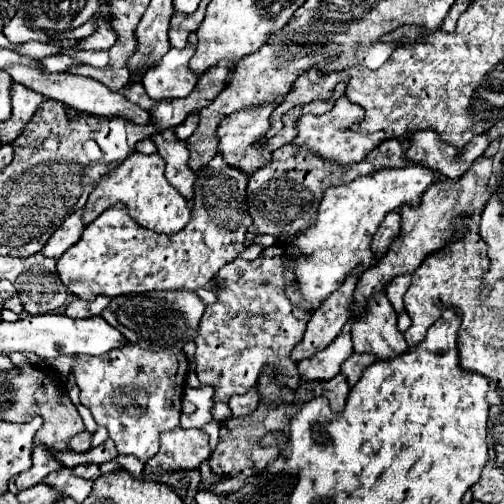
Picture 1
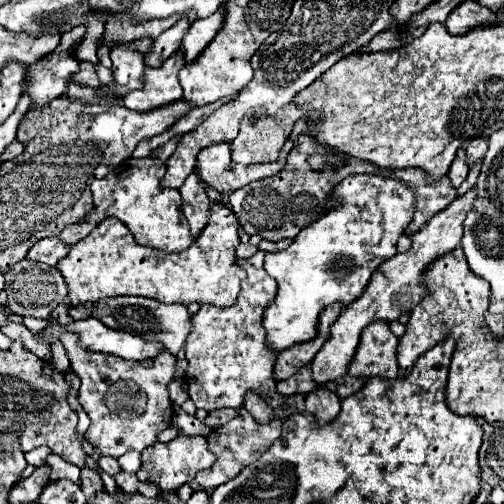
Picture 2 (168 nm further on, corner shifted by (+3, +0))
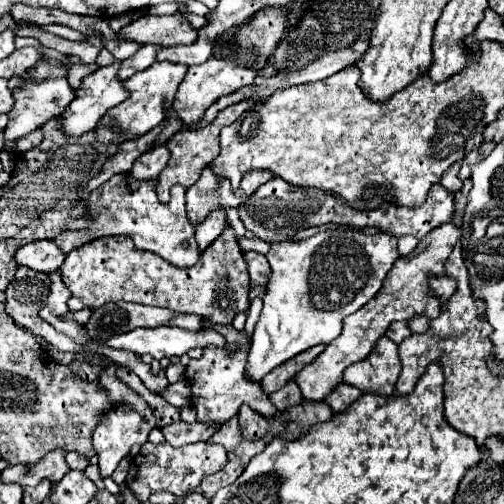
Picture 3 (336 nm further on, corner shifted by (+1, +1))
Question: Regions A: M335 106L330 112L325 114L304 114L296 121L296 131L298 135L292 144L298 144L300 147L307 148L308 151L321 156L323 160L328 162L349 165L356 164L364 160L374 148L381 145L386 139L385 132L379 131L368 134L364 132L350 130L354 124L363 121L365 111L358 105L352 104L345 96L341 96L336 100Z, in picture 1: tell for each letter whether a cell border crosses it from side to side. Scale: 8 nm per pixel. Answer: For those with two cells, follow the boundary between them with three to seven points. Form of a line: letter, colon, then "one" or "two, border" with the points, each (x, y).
A: one

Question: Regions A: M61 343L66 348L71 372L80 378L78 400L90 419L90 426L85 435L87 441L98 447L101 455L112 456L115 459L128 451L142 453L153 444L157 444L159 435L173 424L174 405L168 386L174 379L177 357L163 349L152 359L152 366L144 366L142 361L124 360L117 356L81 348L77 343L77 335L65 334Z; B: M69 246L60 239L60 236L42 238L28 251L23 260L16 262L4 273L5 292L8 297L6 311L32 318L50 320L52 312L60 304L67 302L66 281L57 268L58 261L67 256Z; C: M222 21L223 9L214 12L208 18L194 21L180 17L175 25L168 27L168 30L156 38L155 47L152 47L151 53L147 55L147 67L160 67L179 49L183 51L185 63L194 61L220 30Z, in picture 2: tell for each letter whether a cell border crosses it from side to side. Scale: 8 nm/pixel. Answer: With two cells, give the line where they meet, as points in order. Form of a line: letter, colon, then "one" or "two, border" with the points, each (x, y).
A: one
B: two, border (26, 257), (41, 262), (56, 266)
C: two, border (193, 21), (181, 39), (181, 48)

